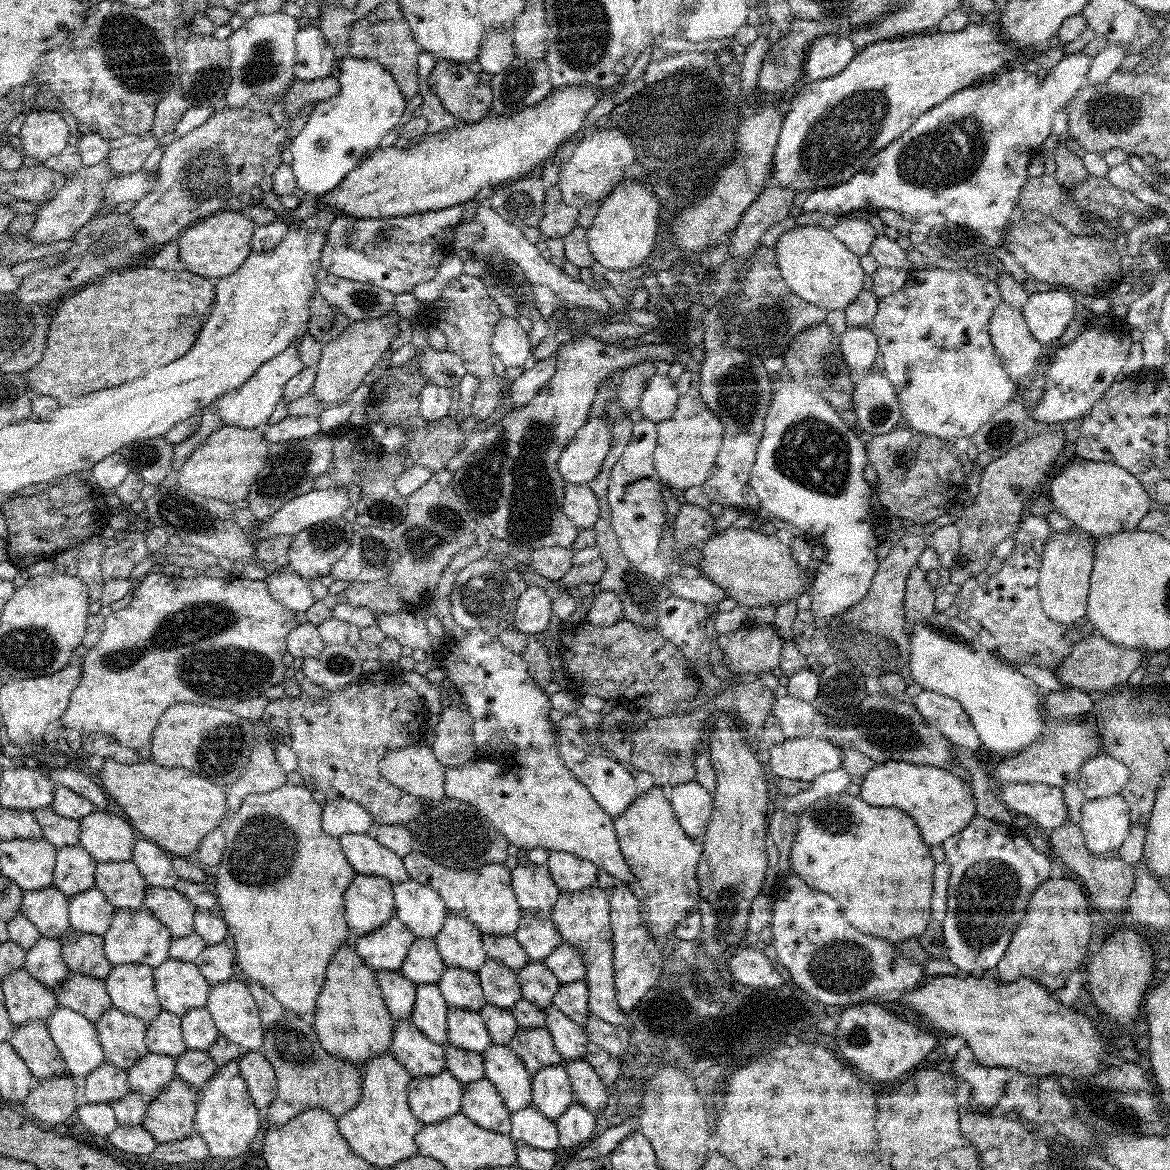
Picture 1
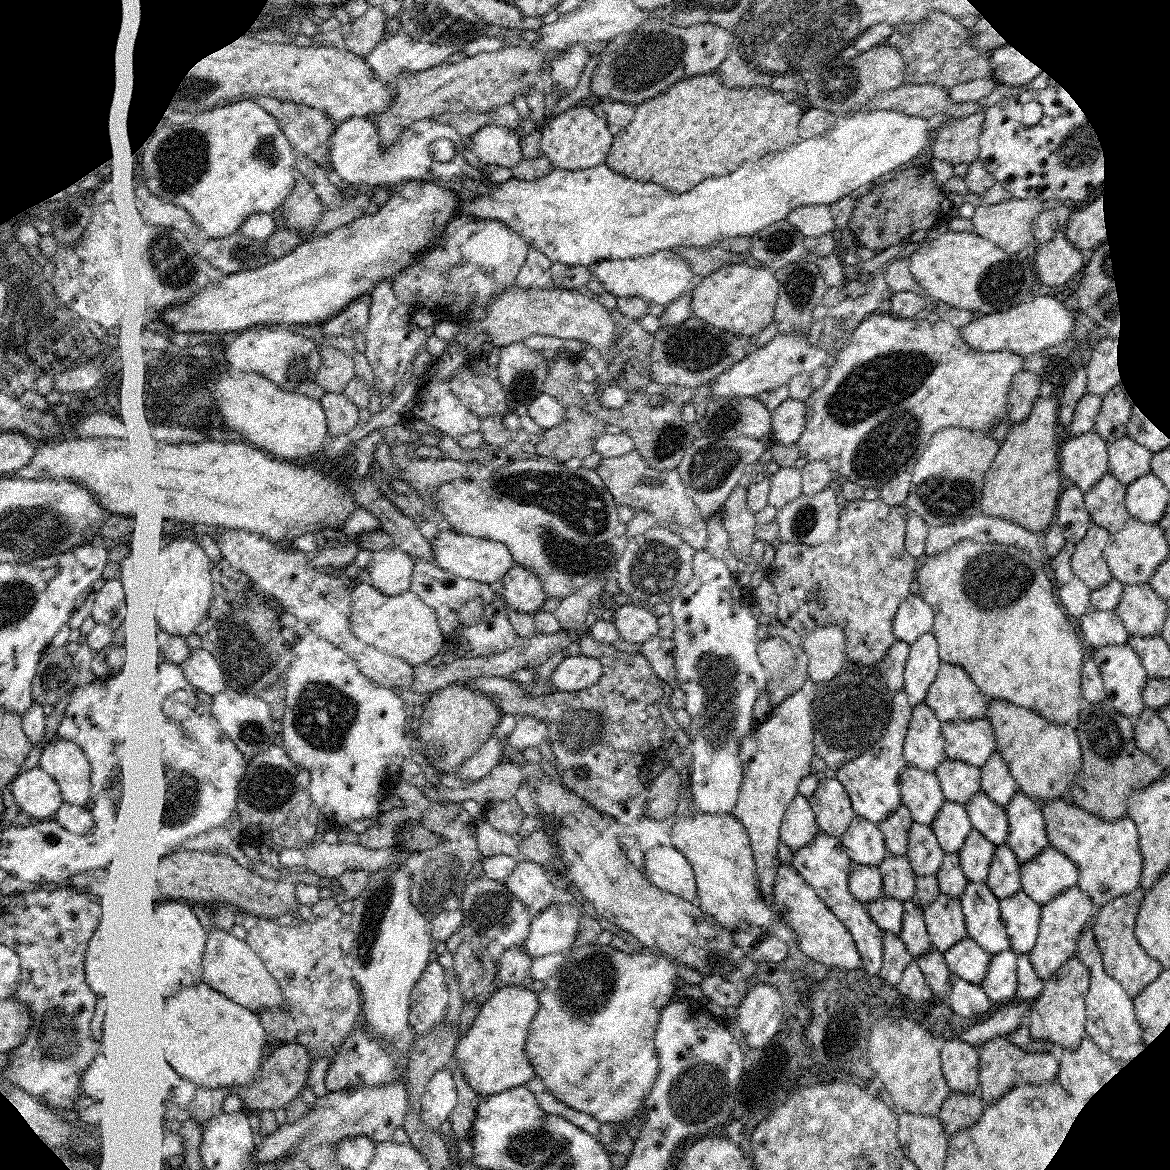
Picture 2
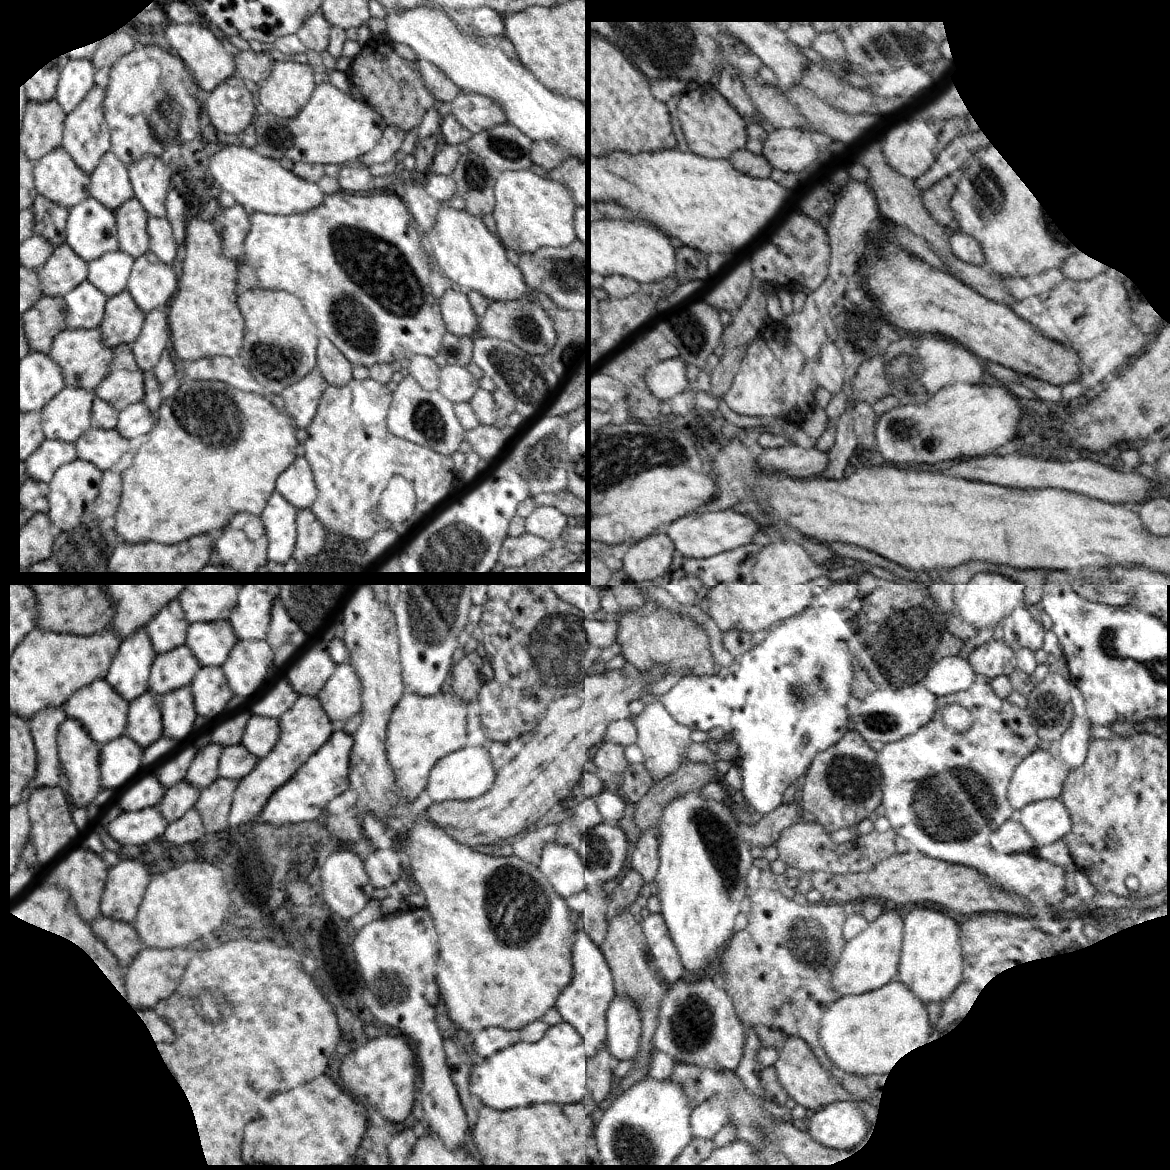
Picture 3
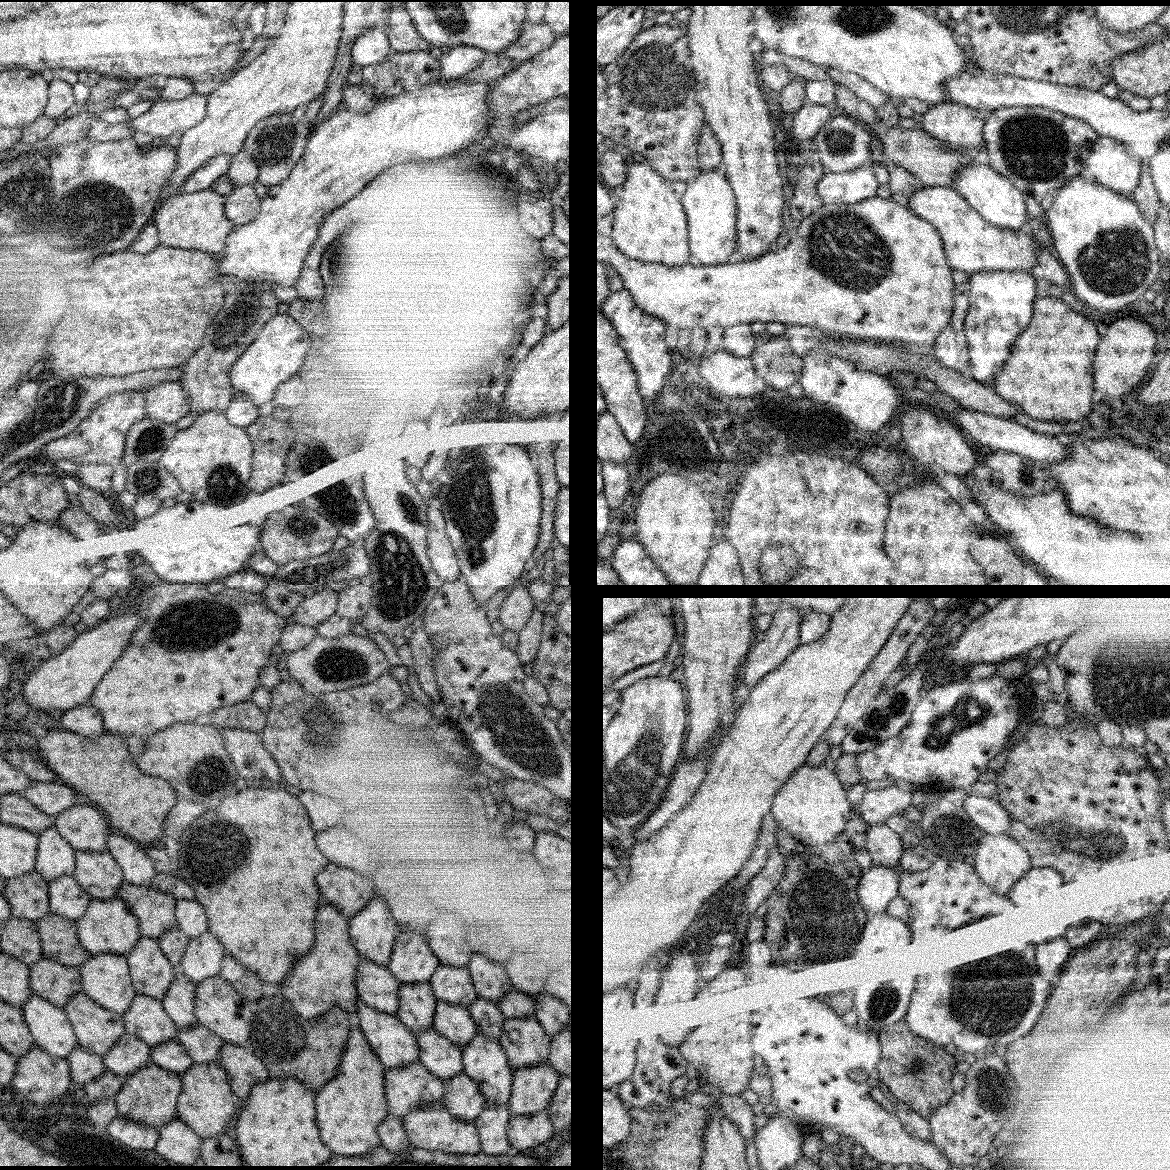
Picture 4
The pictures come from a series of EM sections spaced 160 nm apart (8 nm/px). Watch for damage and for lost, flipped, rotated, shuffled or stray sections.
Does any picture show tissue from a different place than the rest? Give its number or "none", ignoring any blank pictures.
none

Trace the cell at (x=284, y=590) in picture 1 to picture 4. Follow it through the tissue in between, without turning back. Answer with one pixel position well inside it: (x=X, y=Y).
(x=248, y=584)

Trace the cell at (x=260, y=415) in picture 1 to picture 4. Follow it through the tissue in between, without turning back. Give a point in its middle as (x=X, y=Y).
(x=280, y=353)

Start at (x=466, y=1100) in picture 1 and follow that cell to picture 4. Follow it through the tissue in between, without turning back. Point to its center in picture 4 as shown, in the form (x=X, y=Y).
(x=463, y=1097)

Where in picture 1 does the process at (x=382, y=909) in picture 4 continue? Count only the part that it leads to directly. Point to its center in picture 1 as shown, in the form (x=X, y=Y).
(x=386, y=949)

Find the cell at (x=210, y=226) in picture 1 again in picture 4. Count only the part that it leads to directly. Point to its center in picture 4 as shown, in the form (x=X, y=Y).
(x=194, y=221)

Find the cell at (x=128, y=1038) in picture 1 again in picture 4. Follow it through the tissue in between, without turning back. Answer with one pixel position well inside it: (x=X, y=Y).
(x=97, y=1030)

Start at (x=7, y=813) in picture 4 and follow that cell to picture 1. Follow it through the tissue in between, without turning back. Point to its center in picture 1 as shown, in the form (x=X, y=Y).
(x=59, y=831)

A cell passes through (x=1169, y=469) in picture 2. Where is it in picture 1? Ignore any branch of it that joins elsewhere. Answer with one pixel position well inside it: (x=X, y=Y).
(x=51, y=910)

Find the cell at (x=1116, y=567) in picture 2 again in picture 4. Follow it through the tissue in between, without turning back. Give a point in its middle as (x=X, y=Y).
(x=110, y=927)

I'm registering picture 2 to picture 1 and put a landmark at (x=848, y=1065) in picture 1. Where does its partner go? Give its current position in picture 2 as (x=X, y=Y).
(x=763, y=1164)

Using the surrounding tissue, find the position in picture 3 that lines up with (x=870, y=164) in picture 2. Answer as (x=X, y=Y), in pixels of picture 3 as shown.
(x=424, y=47)

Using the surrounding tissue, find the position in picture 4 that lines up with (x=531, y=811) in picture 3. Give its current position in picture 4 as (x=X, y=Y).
(x=773, y=181)

